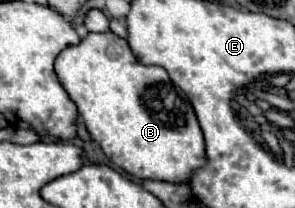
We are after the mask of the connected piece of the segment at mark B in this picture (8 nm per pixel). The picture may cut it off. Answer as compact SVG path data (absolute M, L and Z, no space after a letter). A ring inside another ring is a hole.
M111 31L89 33L79 45L65 47L55 59L59 83L79 109L89 135L101 145L105 155L123 171L139 179L161 179L171 183L189 181L191 173L205 163L203 133L185 93L169 79L167 71L157 65L139 63L127 41Z

